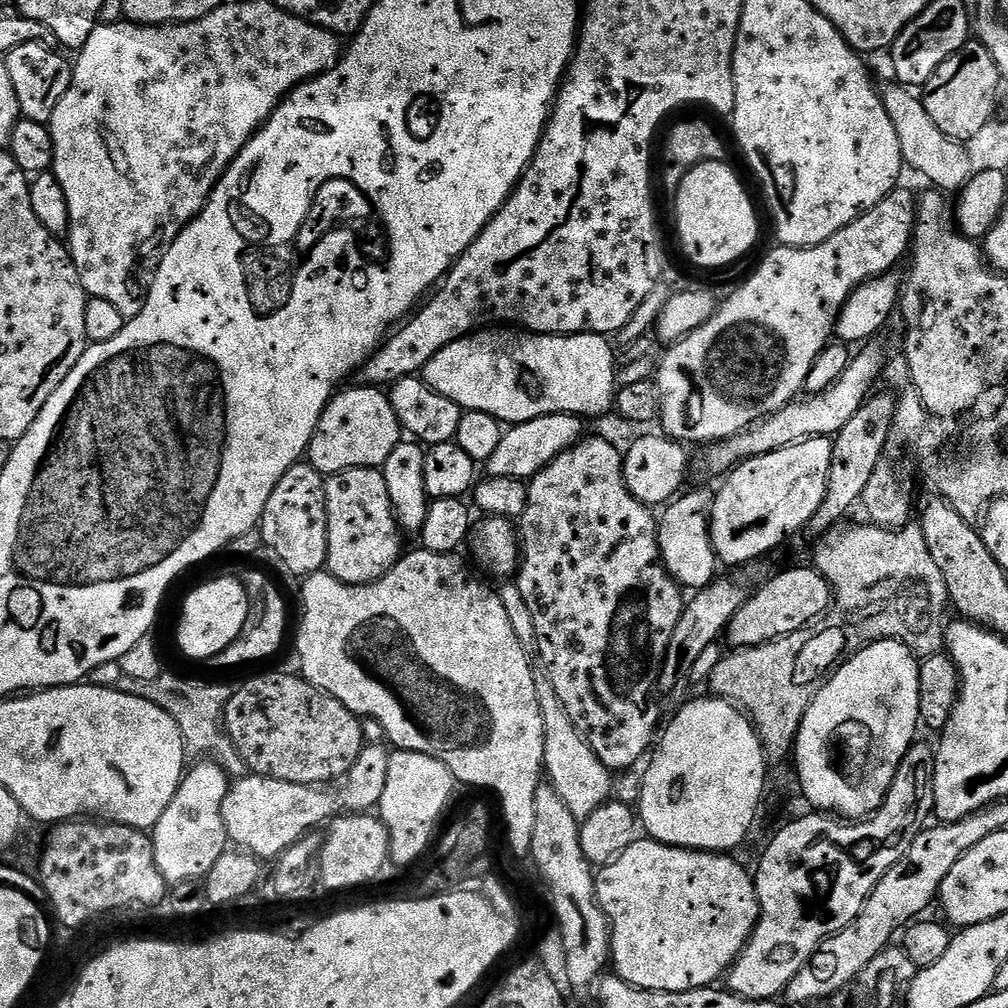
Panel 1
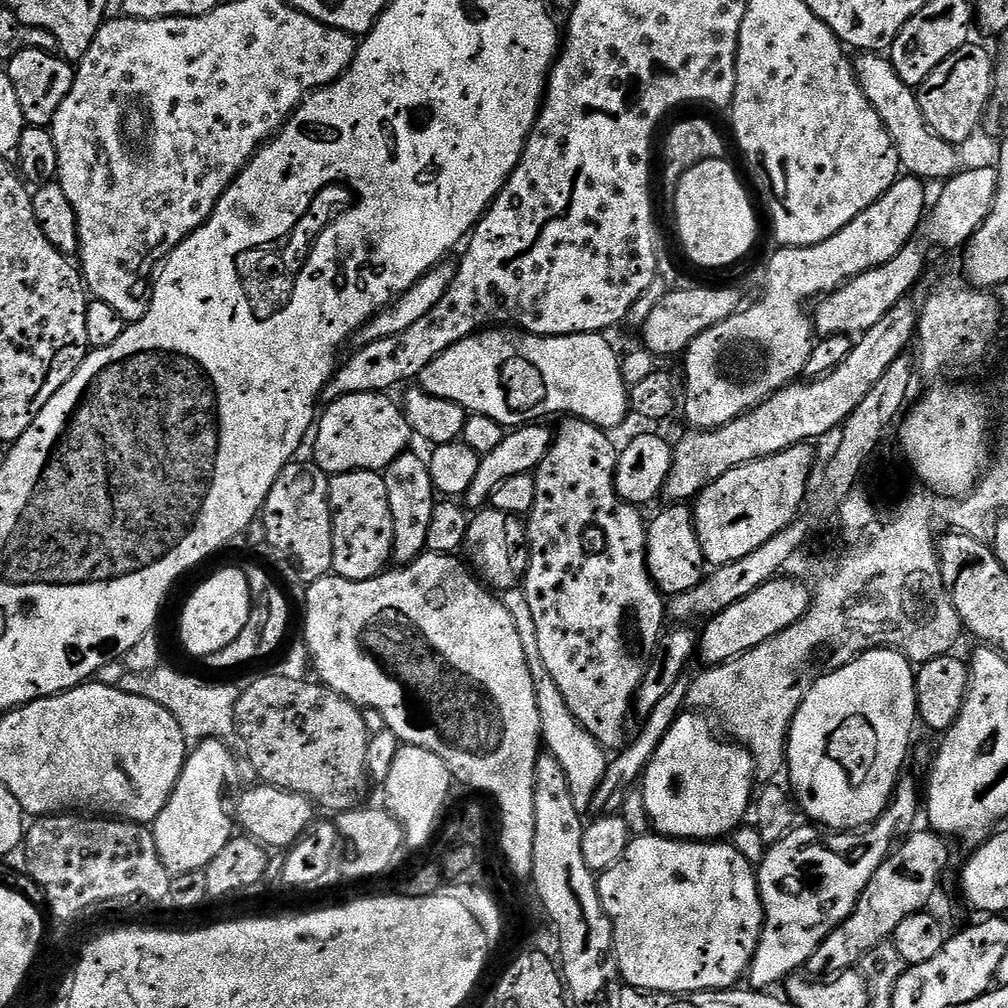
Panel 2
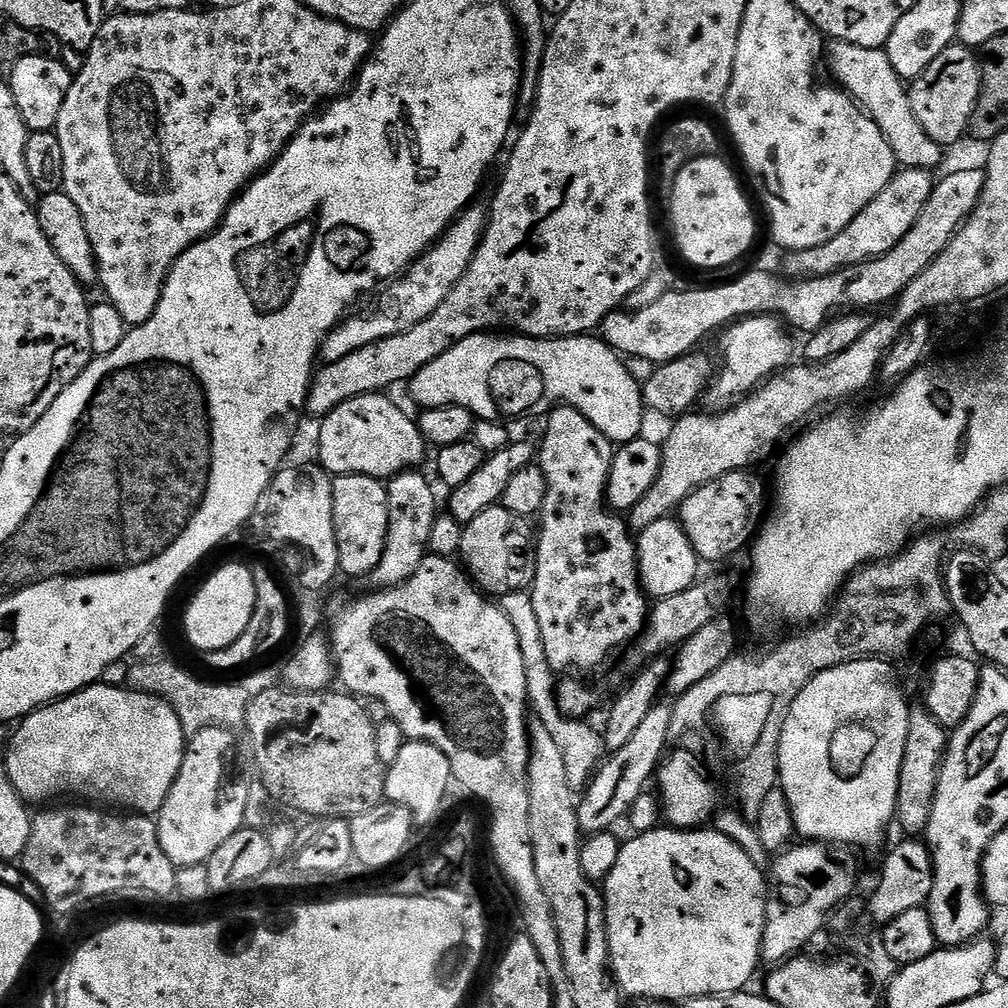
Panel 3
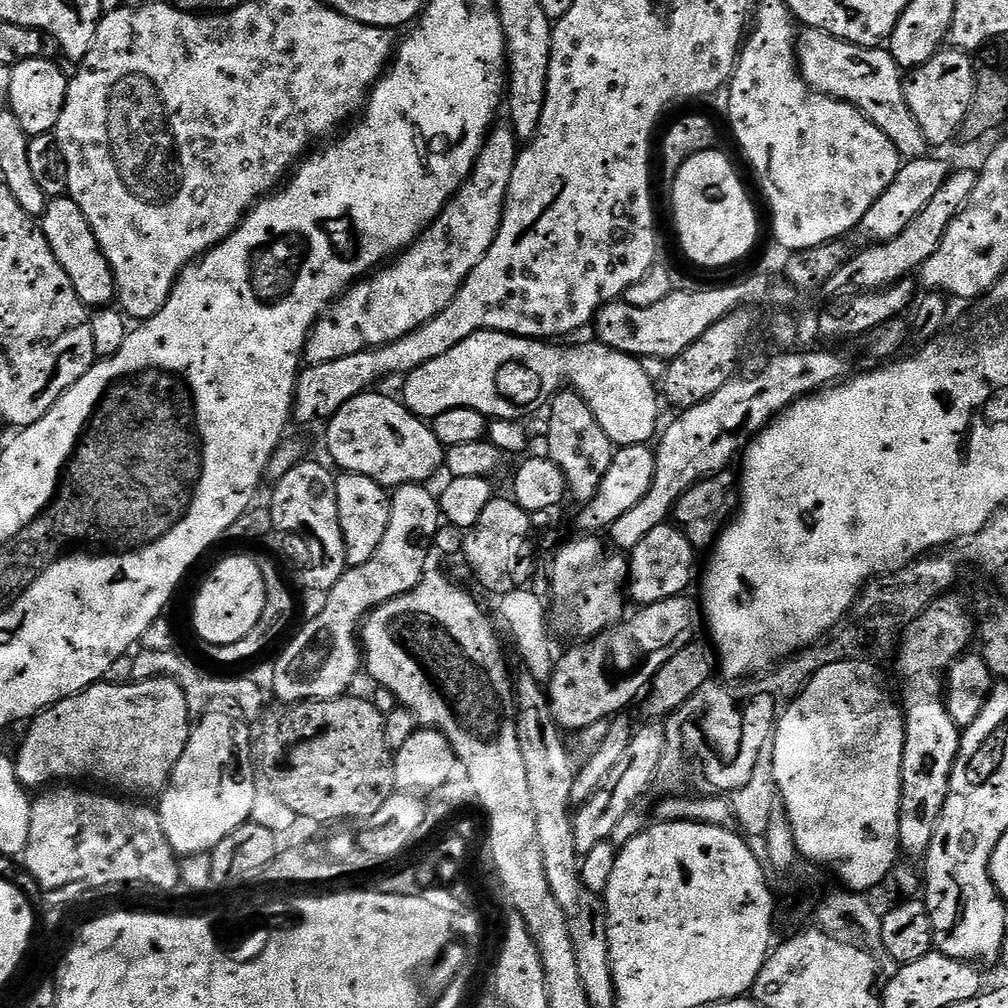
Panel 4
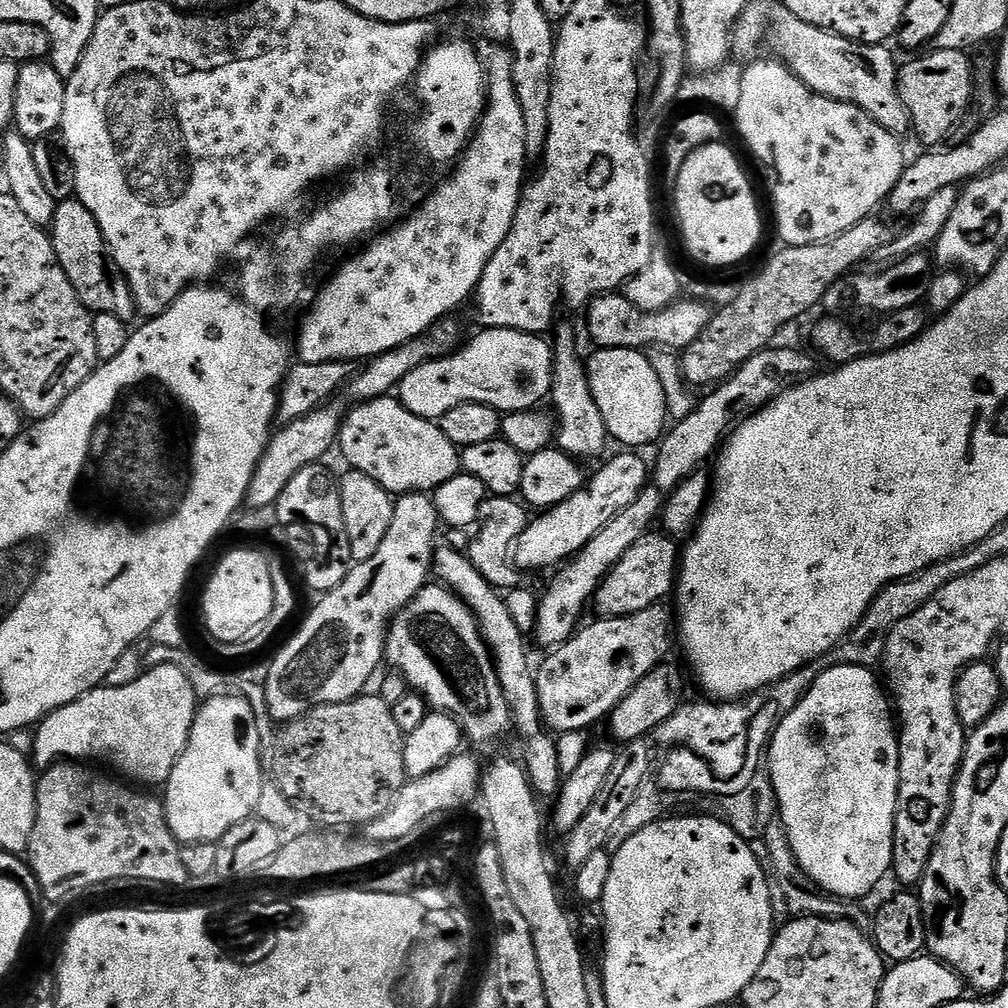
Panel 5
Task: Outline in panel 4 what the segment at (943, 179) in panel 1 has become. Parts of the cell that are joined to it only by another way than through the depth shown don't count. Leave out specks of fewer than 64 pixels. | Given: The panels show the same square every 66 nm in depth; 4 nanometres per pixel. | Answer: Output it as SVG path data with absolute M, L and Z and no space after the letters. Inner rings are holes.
M804 28L798 36L800 74L813 92L823 92L835 100L844 100L860 109L860 113L894 142L905 161L927 157L930 146L918 126L910 106L906 106L905 77L887 47L863 48L834 38L813 28Z

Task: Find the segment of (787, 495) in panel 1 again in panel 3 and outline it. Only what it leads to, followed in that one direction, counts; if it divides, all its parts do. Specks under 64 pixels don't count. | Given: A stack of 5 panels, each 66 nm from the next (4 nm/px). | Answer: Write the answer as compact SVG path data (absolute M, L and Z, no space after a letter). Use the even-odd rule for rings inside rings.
M751 471L731 472L706 486L694 490L678 510L678 519L690 546L694 546L701 561L724 560L732 556L740 547L753 539L762 517L764 508L764 484Z

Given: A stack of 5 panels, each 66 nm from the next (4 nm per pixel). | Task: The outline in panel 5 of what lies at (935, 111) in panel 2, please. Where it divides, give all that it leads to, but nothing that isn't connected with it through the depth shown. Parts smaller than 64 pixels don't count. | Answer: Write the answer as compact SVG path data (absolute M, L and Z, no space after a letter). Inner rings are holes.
M941 48L917 56L920 56L917 60L899 65L896 74L898 94L908 112L911 131L916 131L917 138L928 144L924 146L940 146L972 103L972 61L967 51Z

